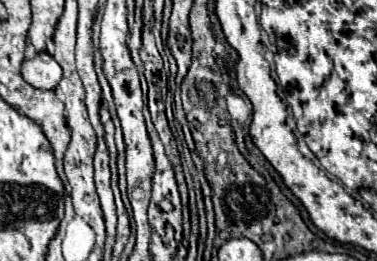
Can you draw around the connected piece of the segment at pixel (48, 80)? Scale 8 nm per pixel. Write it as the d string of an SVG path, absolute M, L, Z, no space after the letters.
M36 54L22 64L22 76L38 90L56 90L62 80L62 68L50 54Z

